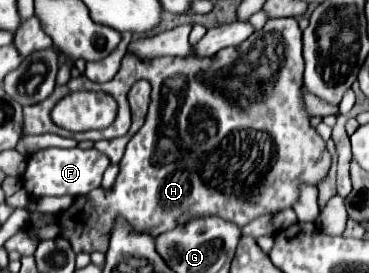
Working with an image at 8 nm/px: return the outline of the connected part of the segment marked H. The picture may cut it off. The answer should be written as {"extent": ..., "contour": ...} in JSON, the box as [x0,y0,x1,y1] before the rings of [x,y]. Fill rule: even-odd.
{"extent":[24,17,330,253],"contour":[[[294,17],[272,19],[264,25],[262,31],[252,33],[242,45],[226,47],[218,51],[214,57],[198,59],[198,57],[154,57],[154,59],[138,59],[134,53],[126,53],[120,65],[120,71],[108,83],[92,83],[84,75],[72,77],[66,85],[58,85],[54,93],[42,103],[24,107],[24,135],[42,135],[54,133],[60,137],[71,137],[77,142],[90,140],[93,142],[107,140],[125,135],[131,125],[131,110],[127,95],[130,87],[138,79],[148,79],[152,83],[152,103],[146,115],[146,125],[128,141],[126,153],[120,163],[120,173],[110,191],[102,187],[90,191],[88,195],[78,195],[74,203],[54,215],[42,215],[36,221],[30,221],[28,235],[38,241],[38,229],[46,225],[58,225],[60,237],[70,239],[74,253],[106,253],[108,241],[114,231],[116,217],[122,217],[132,231],[146,235],[162,235],[176,225],[184,225],[196,217],[216,215],[224,221],[230,221],[238,227],[250,223],[252,219],[276,213],[298,199],[298,185],[310,183],[318,185],[330,167],[330,153],[326,143],[322,143],[316,129],[310,127],[310,119],[304,113],[300,85],[302,85],[302,31]],[[74,91],[104,91],[110,93],[118,103],[118,115],[110,127],[102,130],[90,130],[86,133],[70,133],[54,127],[50,119],[52,107],[60,97],[66,97]]]}

